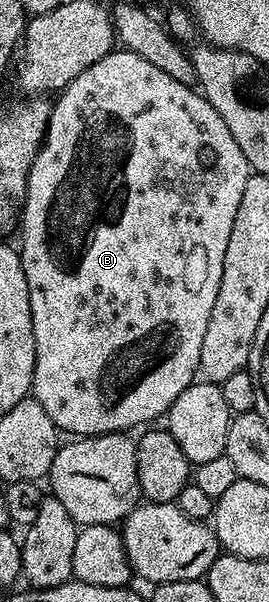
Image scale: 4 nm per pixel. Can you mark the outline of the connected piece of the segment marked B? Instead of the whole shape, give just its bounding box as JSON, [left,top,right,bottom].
[19,48,250,436]

